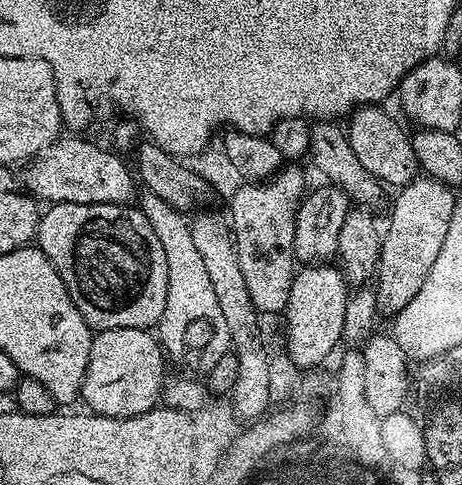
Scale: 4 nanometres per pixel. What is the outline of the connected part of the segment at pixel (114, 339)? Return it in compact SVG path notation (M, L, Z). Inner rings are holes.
M133 327L98 330L92 336L89 347L89 367L83 380L82 404L87 404L86 408L92 414L107 417L135 417L151 411L160 404L165 384L163 357L165 358L165 350L154 332Z

